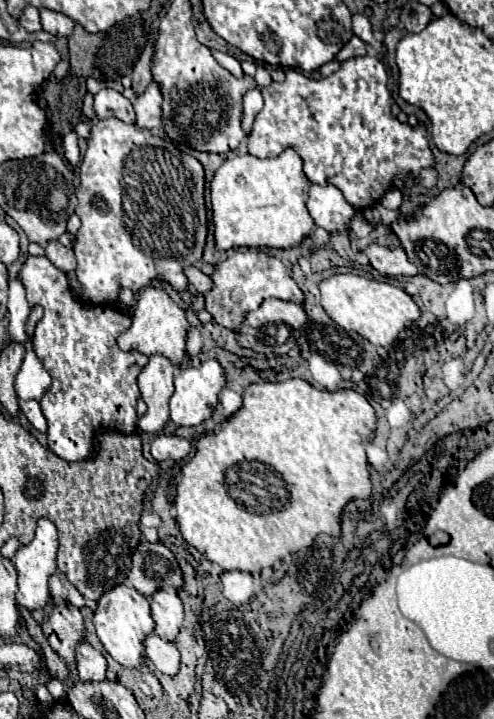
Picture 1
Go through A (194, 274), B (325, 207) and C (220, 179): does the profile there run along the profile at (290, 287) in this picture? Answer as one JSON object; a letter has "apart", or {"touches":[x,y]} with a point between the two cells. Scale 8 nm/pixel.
{"A":{"touches":[212,285]},"B":"apart","C":{"touches":[247,249]}}

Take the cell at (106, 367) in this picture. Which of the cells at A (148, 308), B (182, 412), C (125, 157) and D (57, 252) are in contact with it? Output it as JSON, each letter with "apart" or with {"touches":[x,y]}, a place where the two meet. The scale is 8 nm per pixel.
{"A":{"touches":[129,350]},"B":"apart","C":{"touches":[95,306]},"D":{"touches":[54,265]}}

